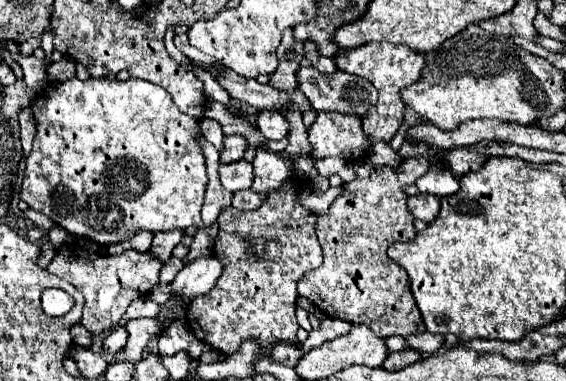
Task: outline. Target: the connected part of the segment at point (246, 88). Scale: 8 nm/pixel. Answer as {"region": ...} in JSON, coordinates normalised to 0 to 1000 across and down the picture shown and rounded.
{"region":[[[353,168],[353,178],[371,189],[375,205],[403,241],[406,257],[420,257],[442,278],[484,289],[484,278],[502,278],[505,268],[516,262],[530,278],[534,294],[551,289],[548,273],[541,273],[541,257],[534,252],[534,241],[527,241],[527,236],[498,241],[498,236],[481,231],[477,220],[456,220],[452,210],[435,210],[431,199],[417,199],[417,189],[406,189],[406,178],[399,178],[399,173]]]}

